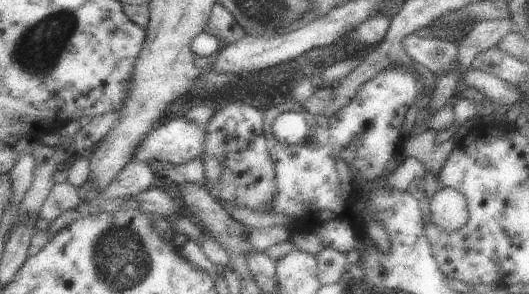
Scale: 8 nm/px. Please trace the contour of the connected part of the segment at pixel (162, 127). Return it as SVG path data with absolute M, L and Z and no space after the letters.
M183 117L161 120L137 145L134 159L149 162L153 159L172 165L185 164L192 158L201 160L205 130Z

